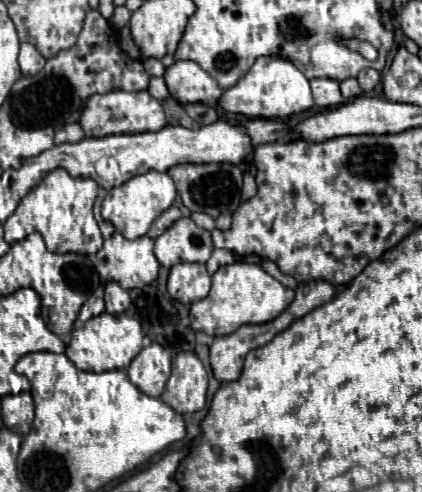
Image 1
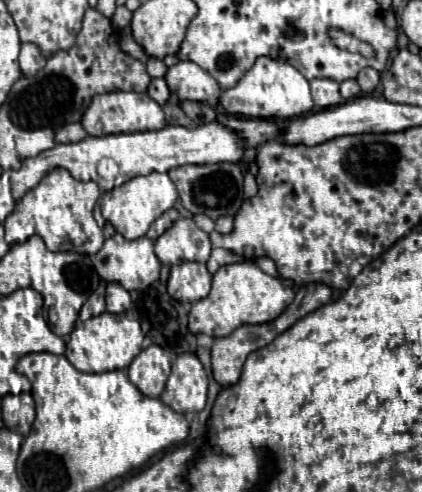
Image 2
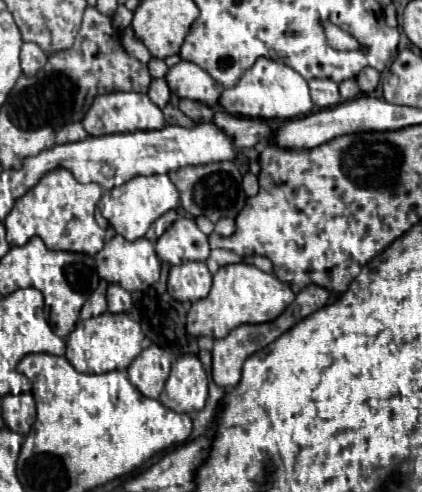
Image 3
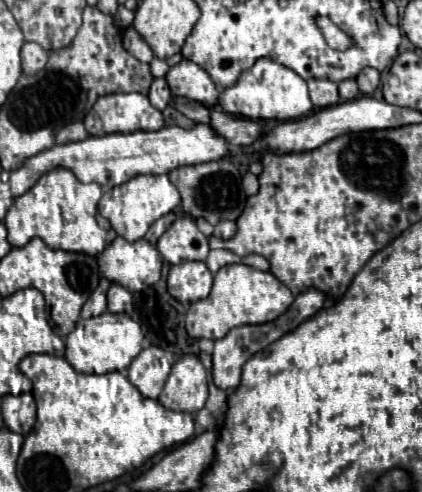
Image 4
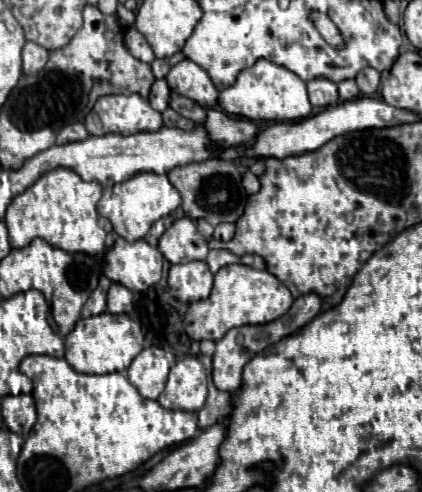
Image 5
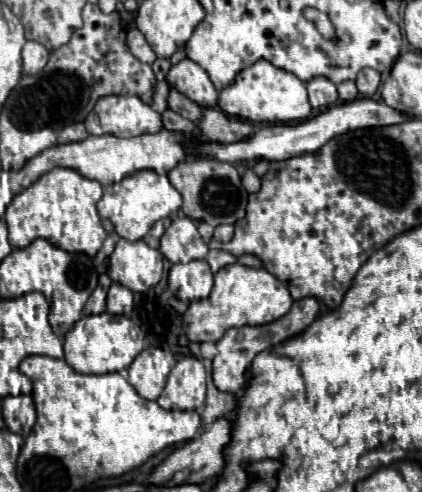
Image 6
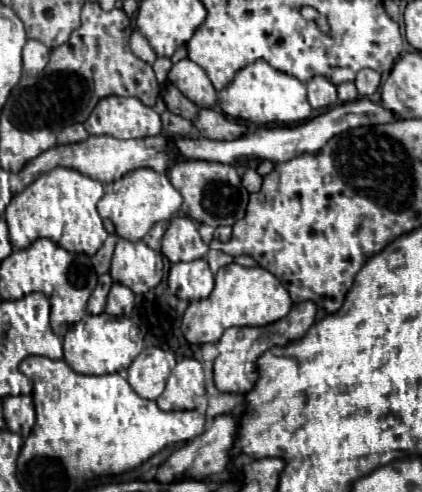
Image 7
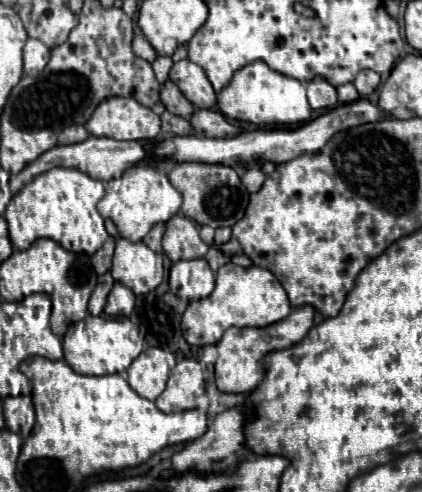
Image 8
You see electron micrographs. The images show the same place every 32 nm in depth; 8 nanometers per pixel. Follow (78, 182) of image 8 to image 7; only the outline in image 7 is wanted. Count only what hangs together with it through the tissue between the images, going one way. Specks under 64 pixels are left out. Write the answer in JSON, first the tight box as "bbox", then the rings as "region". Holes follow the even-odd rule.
{"bbox":[6,168,108,256],"region":[[[54,168],[42,174],[28,188],[16,194],[6,208],[12,246],[28,248],[36,238],[48,238],[68,252],[86,252],[88,256],[94,256],[108,236],[102,226],[102,218],[96,212],[96,204],[102,194],[104,188],[98,180],[72,168]]]}

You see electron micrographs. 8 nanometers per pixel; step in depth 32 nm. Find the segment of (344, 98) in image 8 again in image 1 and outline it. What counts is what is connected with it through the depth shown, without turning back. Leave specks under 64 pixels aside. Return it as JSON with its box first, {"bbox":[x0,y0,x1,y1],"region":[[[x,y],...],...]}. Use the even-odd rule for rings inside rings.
{"bbox":[340,78,362,100],"region":[[[346,78],[346,80],[342,80],[342,82],[340,82],[340,90],[342,90],[342,96],[344,96],[346,100],[352,100],[352,98],[362,96],[362,88],[360,88],[360,84],[358,84],[356,78]]]}

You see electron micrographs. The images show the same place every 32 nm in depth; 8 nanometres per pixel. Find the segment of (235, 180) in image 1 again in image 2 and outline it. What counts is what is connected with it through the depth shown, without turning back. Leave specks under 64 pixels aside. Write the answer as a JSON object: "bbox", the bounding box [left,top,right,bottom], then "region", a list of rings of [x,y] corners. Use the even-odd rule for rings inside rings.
{"bbox":[168,162,244,220],"region":[[[220,162],[220,164],[186,164],[186,166],[178,166],[172,168],[168,172],[168,176],[172,178],[172,182],[178,188],[180,200],[184,204],[186,210],[190,210],[192,214],[206,214],[212,220],[220,218],[220,216],[234,216],[238,212],[238,208],[244,202],[242,196],[242,172],[236,164],[230,162]]]}

